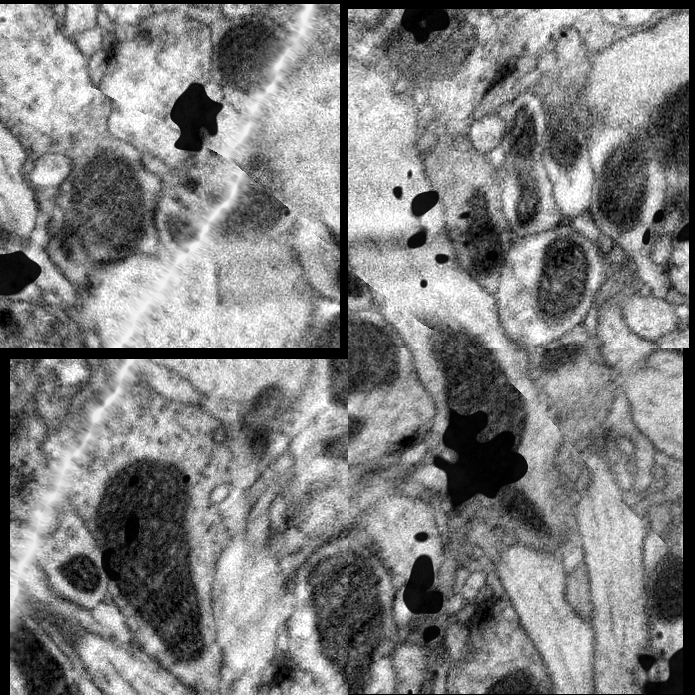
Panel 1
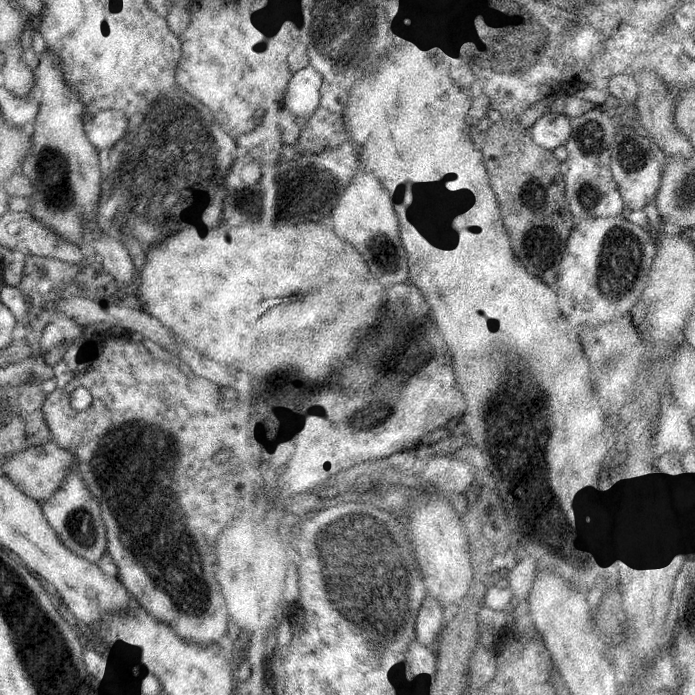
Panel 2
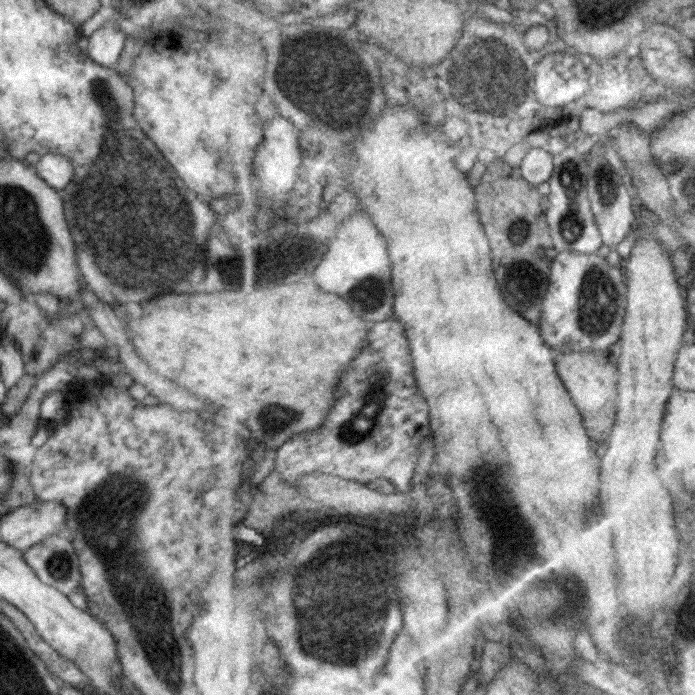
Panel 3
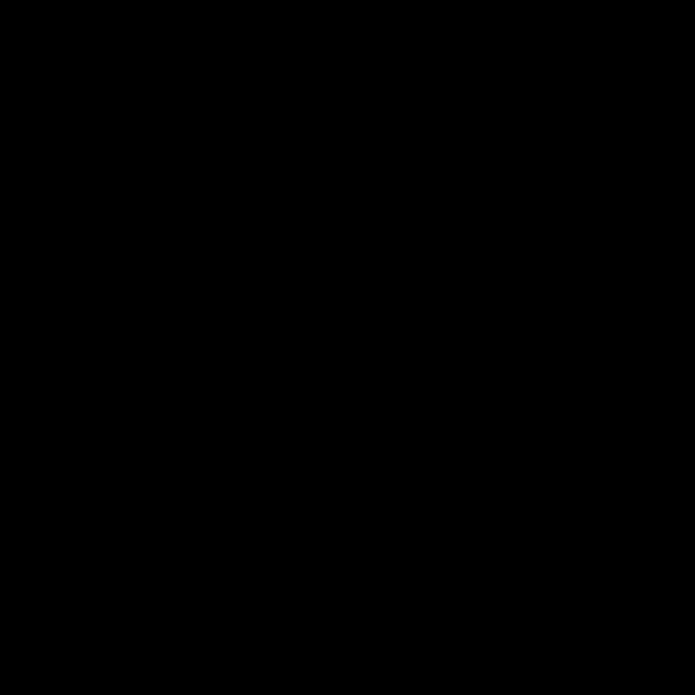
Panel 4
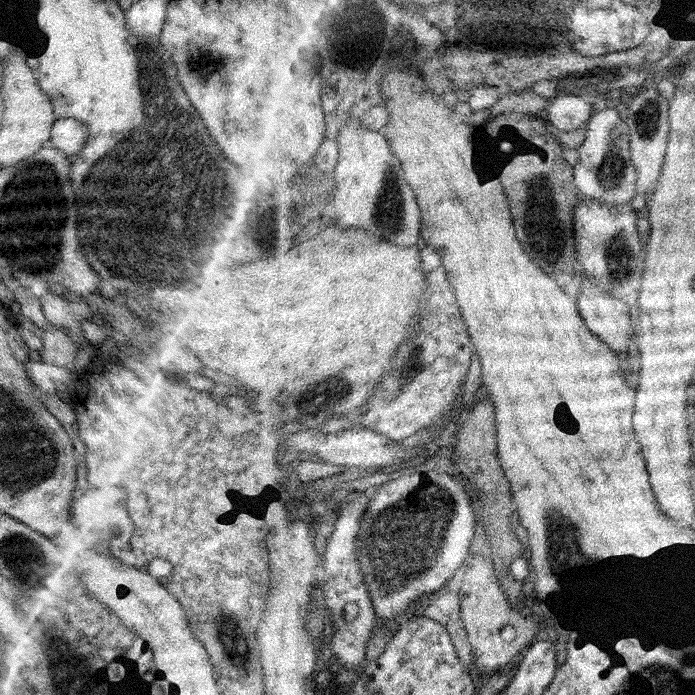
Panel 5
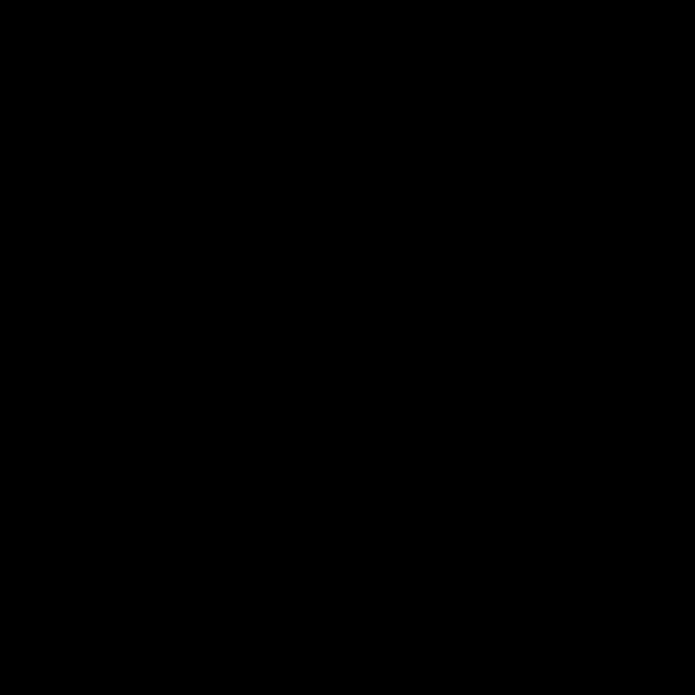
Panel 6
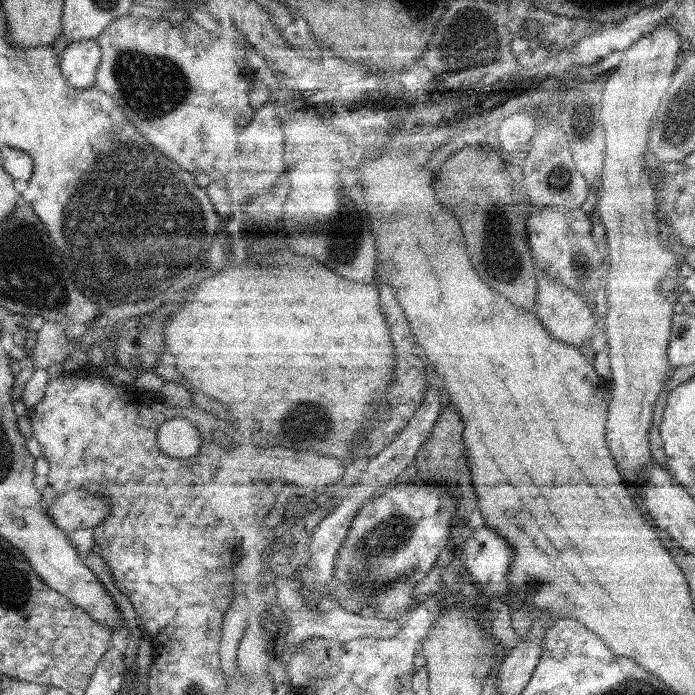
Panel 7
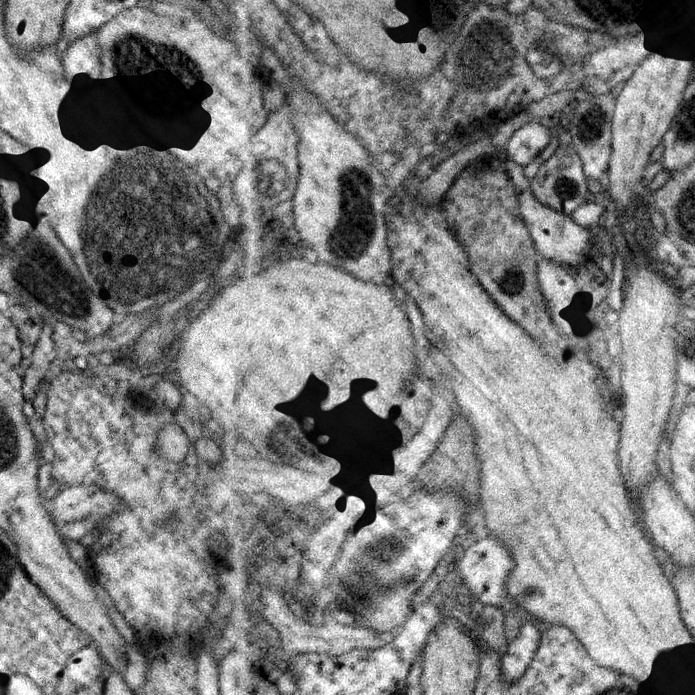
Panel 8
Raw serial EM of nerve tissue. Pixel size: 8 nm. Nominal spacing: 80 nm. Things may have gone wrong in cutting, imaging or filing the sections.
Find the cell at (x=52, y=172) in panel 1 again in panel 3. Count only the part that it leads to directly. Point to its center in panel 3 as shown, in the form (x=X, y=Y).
(x=55, y=170)

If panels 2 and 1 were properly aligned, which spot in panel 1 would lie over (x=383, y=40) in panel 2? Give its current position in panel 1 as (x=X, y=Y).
(x=302, y=60)

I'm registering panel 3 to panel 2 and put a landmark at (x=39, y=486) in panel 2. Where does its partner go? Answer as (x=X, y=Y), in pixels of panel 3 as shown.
(x=19, y=534)

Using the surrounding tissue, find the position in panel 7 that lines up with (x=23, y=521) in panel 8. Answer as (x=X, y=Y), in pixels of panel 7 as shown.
(x=30, y=528)

